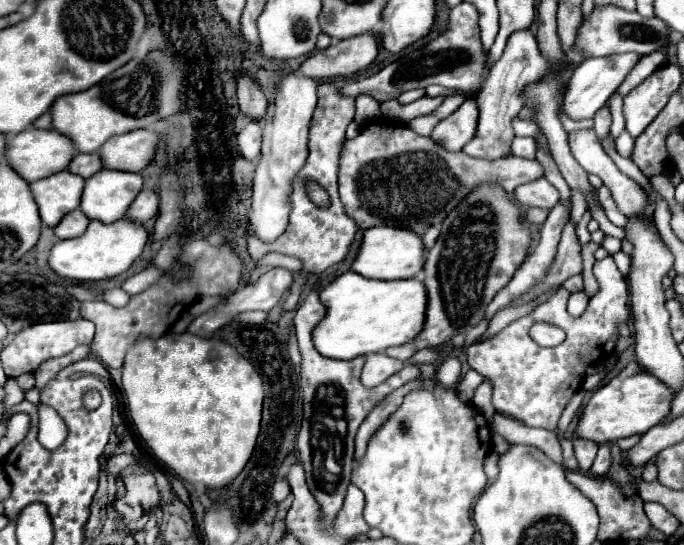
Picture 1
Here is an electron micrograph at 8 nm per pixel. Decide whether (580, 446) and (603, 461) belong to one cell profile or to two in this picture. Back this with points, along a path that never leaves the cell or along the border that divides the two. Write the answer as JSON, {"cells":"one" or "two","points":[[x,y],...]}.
{"cells":"two","points":[[591,475],[590,470],[592,469],[592,464],[596,459],[599,450],[599,445]]}

